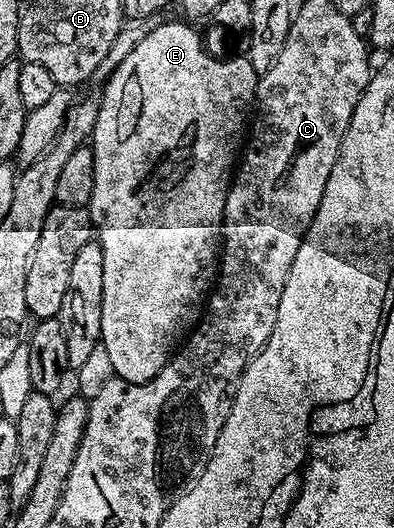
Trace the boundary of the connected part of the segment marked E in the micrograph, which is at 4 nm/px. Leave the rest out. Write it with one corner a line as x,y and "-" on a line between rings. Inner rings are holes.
161,24
150,27
149,33
122,64
104,81
105,94
99,98
99,118
91,137
95,154
95,190
87,205
93,220
95,239
103,250
103,318
101,343
114,366
114,377
132,384
142,384
159,374
163,366
173,359
179,345
193,331
207,303
211,285
219,272
219,241
223,236
225,203
229,185
233,183
235,169
247,140
247,125
251,120
251,105
257,94
257,71
247,58
241,60
216,60
205,52
201,36
189,24

